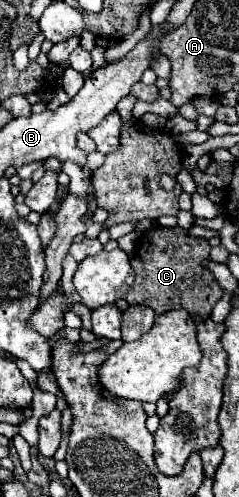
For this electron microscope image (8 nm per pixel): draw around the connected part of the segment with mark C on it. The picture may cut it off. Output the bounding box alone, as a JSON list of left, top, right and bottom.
[125,227,223,321]

